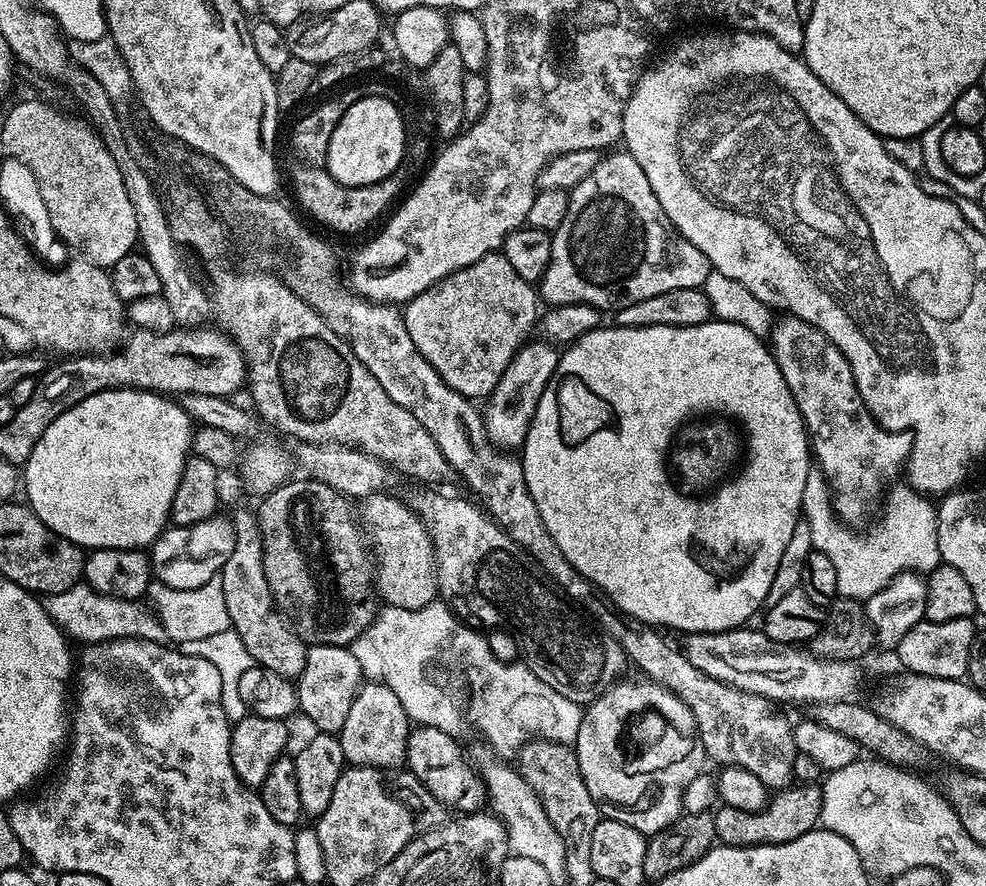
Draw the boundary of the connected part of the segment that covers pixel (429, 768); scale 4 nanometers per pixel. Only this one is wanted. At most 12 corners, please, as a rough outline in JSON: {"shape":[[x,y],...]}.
{"shape":[[434,726],[408,734],[406,768],[440,804],[485,807],[483,775],[457,737]]}

